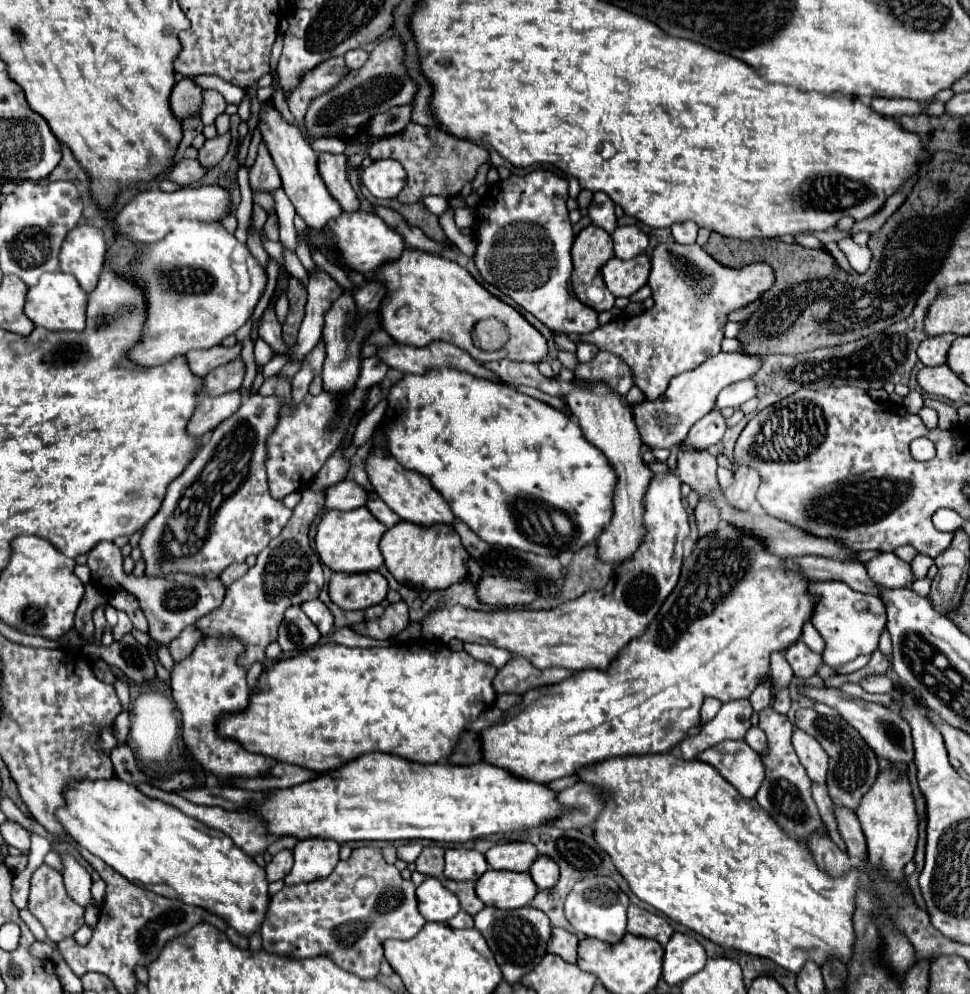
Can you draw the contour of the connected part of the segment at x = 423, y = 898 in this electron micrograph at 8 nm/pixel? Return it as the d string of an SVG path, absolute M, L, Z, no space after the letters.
M427 877L417 887L417 899L419 899L419 911L427 921L439 921L445 923L453 915L459 913L459 901L445 885L441 885L439 879Z

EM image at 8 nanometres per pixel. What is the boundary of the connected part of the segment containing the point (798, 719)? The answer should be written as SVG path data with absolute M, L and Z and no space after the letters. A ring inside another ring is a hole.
M799 709L795 715L795 725L815 737L821 747L829 755L829 771L827 771L827 791L833 803L857 809L861 797L869 787L875 783L879 767L877 767L877 757L869 749L869 745L861 739L861 735L847 725L841 717L825 717L815 713L813 709Z

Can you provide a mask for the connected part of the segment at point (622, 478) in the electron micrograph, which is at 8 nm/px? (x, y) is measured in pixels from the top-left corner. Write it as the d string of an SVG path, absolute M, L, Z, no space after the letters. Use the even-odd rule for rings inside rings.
M603 383L589 385L587 389L573 385L567 393L567 403L571 407L571 413L579 419L583 435L607 457L613 471L617 473L617 485L613 493L613 517L599 537L601 559L615 565L631 557L631 553L635 553L635 549L639 547L637 543L643 539L643 495L649 481L653 479L653 473L643 465L641 459L641 437L637 433L633 413L629 413L629 403L621 399L623 397L613 393Z

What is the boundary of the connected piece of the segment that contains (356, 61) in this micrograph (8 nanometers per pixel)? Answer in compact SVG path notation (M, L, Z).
M353 49L353 51L349 51L347 55L345 55L345 65L351 69L351 71L355 71L355 69L359 69L365 61L367 61L367 51L363 51L363 49Z

